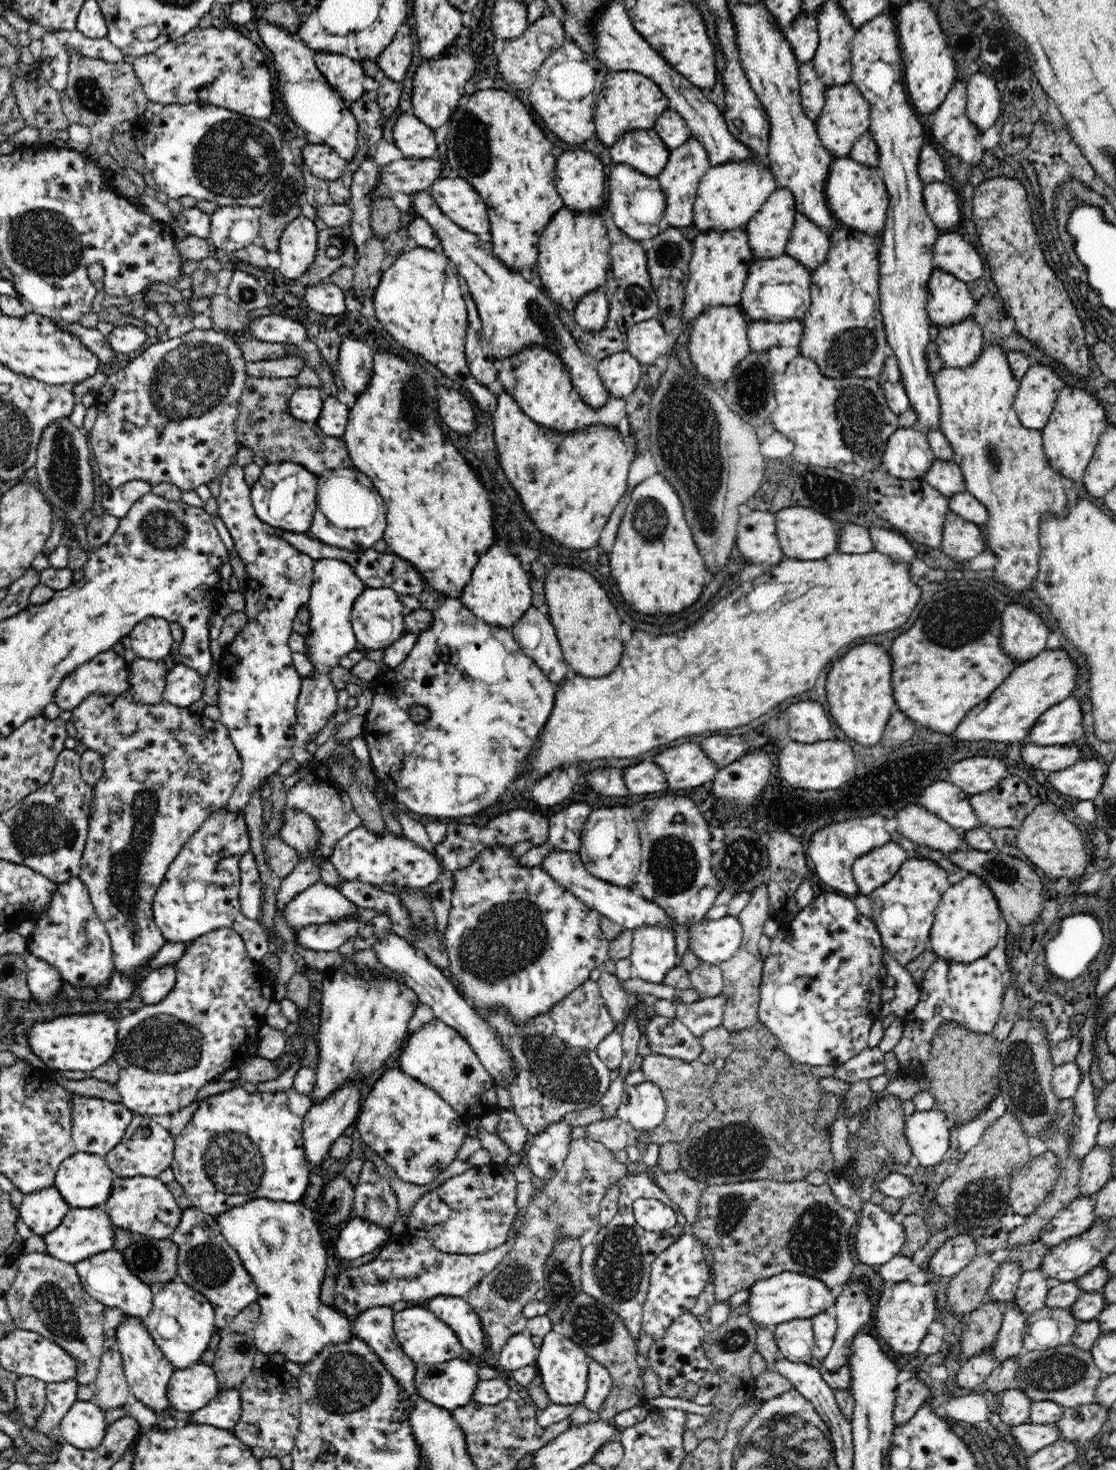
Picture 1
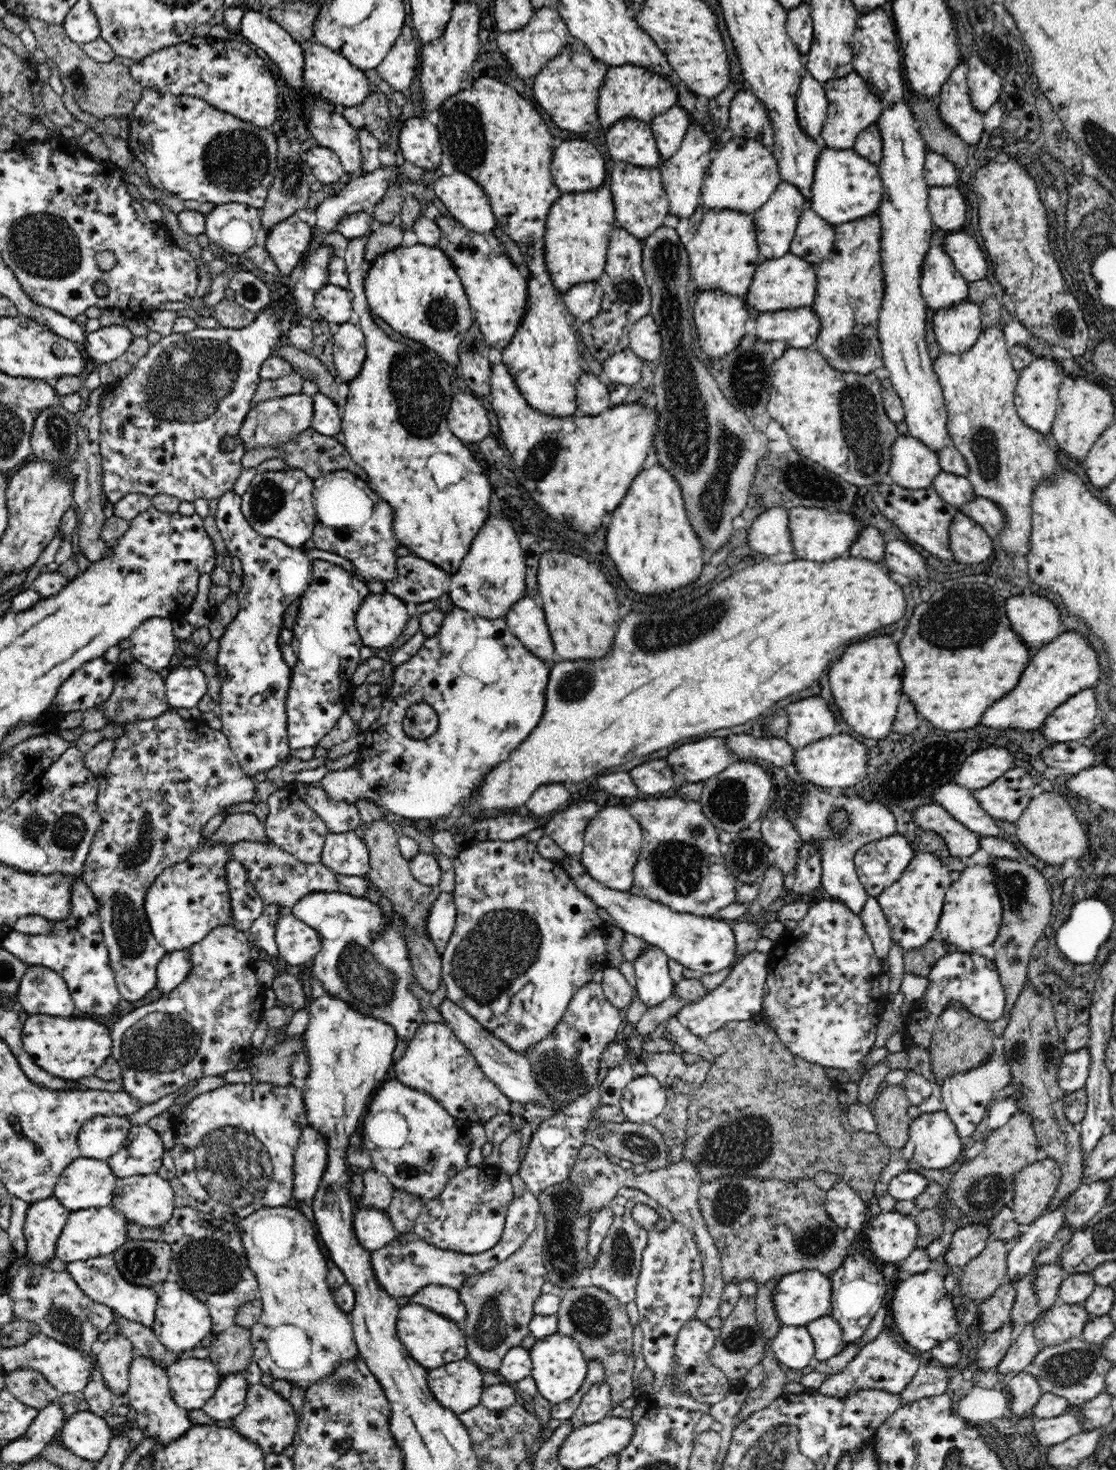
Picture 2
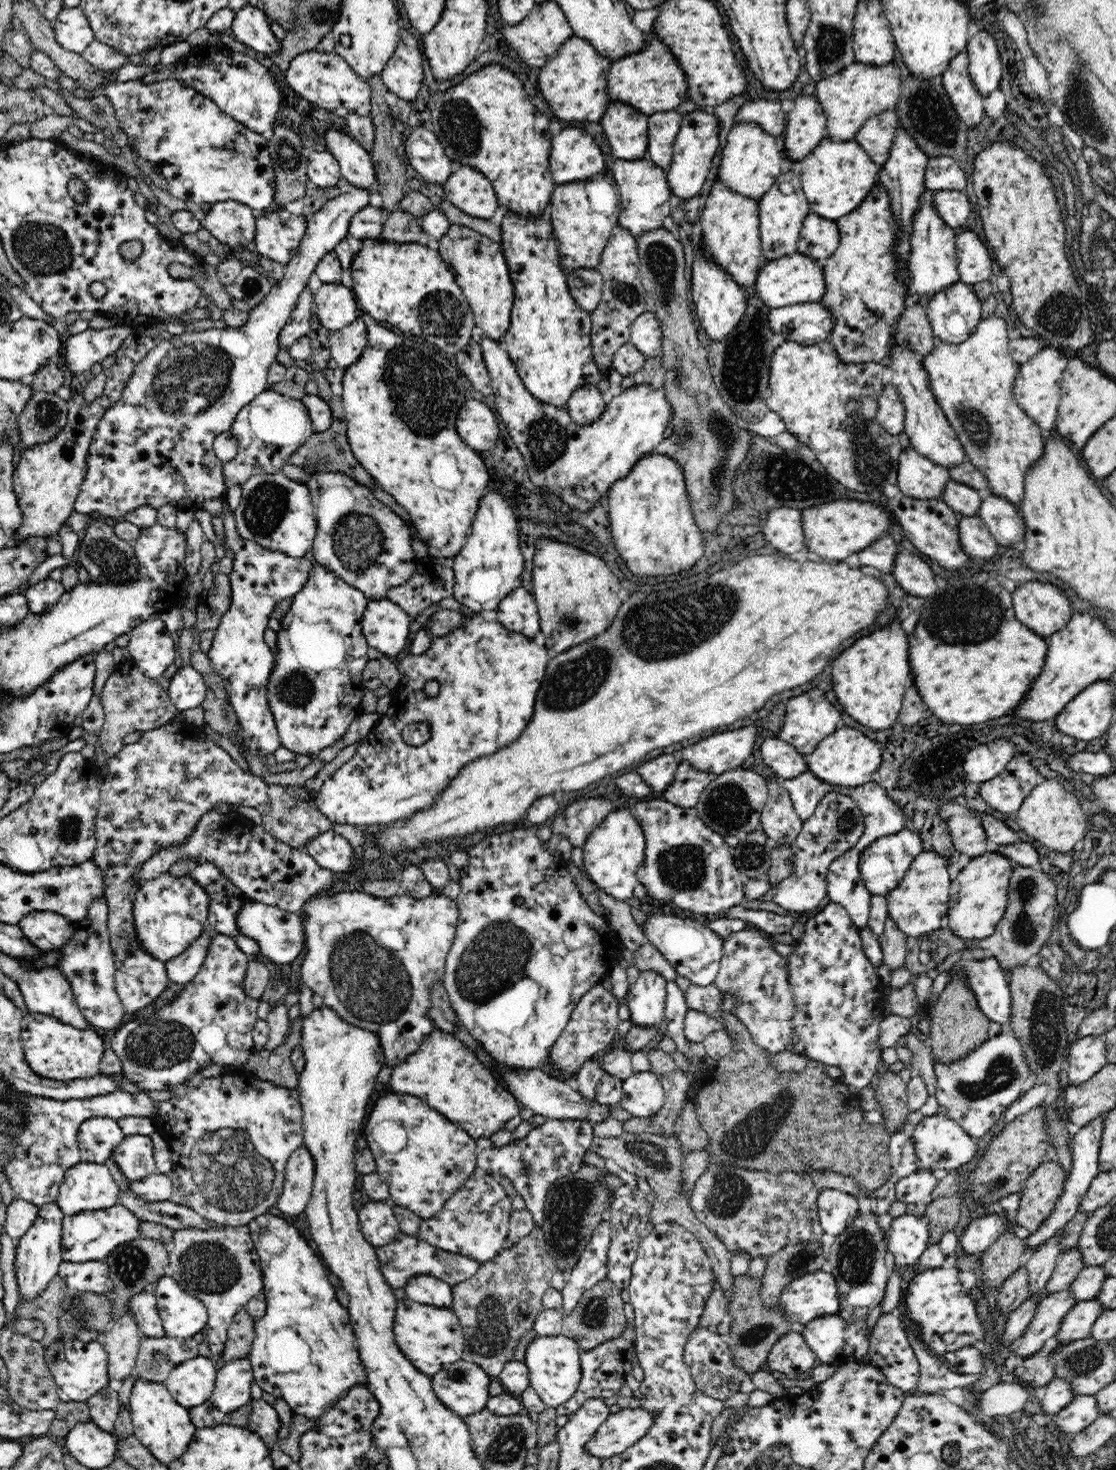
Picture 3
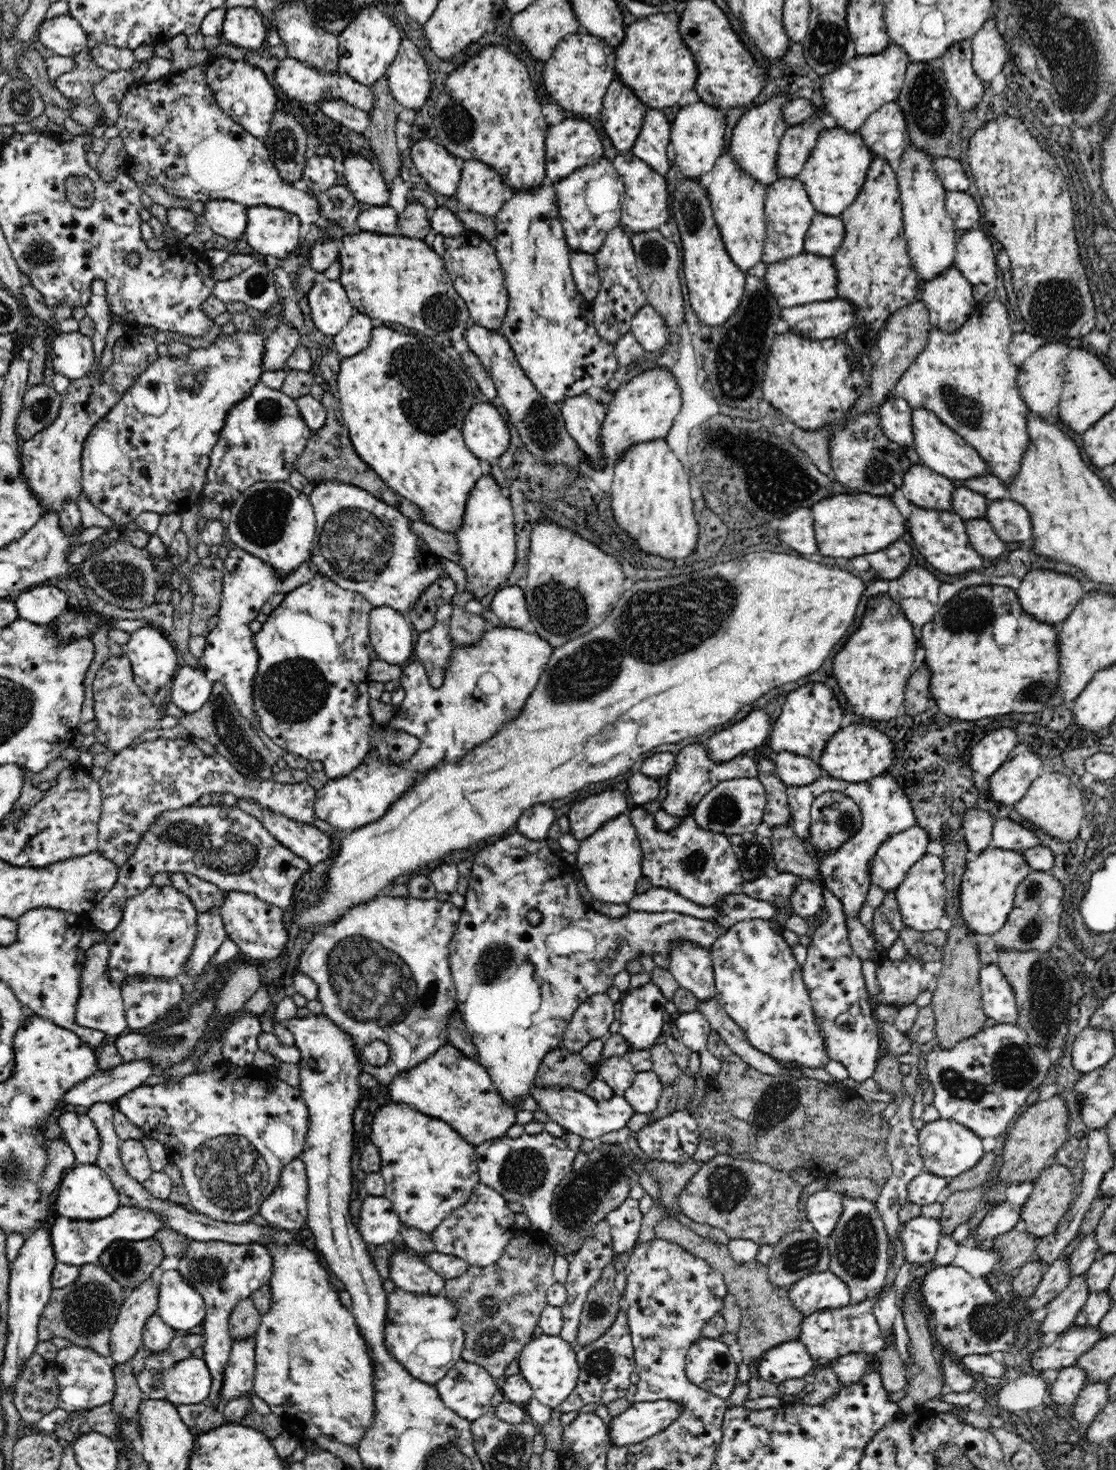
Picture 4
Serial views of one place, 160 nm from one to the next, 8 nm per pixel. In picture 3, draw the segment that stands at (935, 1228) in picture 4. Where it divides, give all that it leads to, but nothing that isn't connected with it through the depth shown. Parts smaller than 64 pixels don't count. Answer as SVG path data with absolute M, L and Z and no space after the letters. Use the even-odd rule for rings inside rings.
M910 1214L897 1217L887 1232L887 1252L894 1256L898 1265L906 1268L919 1262L930 1246L930 1235L931 1228L926 1217L912 1218Z

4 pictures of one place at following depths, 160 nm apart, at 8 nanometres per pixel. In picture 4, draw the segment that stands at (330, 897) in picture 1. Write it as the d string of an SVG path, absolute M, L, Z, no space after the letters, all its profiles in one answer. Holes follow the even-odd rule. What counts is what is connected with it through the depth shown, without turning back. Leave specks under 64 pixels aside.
M378 895L370 902L352 907L336 924L314 934L300 956L297 970L310 976L319 986L317 999L322 1002L322 1013L350 1035L360 1072L371 1074L380 1089L389 1090L397 1076L450 1043L447 1028L458 1010L449 947L460 917L461 909L451 901ZM373 1040L381 1040L389 1046L389 1061L384 1066L370 1065L362 1057L362 1048Z

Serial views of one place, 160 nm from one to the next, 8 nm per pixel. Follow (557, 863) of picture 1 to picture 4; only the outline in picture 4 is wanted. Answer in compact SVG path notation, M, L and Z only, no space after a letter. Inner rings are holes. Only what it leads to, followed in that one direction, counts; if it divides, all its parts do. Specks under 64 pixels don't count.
M680 941L669 954L669 971L682 988L692 992L699 1002L715 998L714 971L709 949Z

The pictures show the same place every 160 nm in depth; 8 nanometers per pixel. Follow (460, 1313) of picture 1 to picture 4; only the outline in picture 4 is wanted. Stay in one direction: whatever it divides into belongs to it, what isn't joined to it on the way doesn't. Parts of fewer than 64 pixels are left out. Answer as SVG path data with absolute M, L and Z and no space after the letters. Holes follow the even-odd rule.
M397 1245L388 1261L389 1278L396 1287L416 1294L443 1294L445 1280L406 1245Z

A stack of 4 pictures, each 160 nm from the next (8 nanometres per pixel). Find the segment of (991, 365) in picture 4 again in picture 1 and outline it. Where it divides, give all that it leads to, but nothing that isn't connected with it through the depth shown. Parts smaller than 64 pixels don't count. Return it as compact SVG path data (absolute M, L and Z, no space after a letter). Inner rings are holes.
M983 346L972 364L964 368L945 365L934 375L940 401L939 430L952 445L955 462L963 472L967 491L979 499L989 512L983 531L988 550L997 556L994 576L998 582L1010 586L1012 590L1028 590L1038 572L1040 518L1046 512L1064 514L1066 508L1062 475L1054 469L1044 452L1041 431L1025 429L1014 410L1013 402L1020 381L1012 374L1007 350L1003 346Z

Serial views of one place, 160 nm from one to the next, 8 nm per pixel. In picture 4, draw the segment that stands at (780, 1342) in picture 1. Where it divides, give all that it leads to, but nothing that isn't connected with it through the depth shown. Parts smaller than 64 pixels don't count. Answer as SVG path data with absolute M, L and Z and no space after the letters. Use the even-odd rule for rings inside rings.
M799 1339L771 1348L759 1358L758 1378L778 1386L781 1382L803 1378L812 1372L814 1359Z

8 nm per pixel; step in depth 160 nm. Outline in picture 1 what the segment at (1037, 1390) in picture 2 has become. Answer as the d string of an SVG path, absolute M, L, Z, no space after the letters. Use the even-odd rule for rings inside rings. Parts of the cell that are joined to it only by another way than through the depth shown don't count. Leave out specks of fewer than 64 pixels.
M1009 1387L1002 1392L1000 1398L1002 1402L999 1404L998 1412L1003 1423L1018 1426L1029 1421L1033 1401L1028 1398L1026 1392Z

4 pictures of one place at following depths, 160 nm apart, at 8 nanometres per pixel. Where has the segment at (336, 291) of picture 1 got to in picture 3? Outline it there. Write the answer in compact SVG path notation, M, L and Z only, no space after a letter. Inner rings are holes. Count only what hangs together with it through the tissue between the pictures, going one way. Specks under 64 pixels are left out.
M323 284L313 296L313 303L320 324L331 331L347 327L360 318L359 306L347 285Z

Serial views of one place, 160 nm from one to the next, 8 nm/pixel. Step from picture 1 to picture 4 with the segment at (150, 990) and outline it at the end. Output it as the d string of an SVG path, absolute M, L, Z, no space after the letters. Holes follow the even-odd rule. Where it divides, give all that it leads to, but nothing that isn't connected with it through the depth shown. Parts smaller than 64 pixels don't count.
M214 908L198 914L197 930L195 949L183 970L186 974L201 974L219 946L227 939L222 917Z

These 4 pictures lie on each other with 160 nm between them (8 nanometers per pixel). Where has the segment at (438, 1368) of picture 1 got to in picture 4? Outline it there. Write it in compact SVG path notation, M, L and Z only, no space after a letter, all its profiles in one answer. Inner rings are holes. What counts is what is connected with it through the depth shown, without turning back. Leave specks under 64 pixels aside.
M464 1360L458 1361L435 1387L445 1406L470 1422L493 1411L490 1400L499 1390L483 1366Z

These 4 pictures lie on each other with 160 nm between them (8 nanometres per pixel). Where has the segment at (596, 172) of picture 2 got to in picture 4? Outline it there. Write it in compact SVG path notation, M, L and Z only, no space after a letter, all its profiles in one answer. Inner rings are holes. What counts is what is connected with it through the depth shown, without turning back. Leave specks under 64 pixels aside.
M566 117L559 124L548 126L545 140L546 179L554 184L558 183L572 172L594 164L604 155L600 137L596 128L586 119Z

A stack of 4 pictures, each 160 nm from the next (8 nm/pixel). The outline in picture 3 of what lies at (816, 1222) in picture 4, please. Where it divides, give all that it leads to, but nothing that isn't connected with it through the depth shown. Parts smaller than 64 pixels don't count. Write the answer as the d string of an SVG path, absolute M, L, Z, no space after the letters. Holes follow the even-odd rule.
M821 1189L817 1199L818 1220L824 1233L838 1236L844 1232L852 1218L858 1215L856 1198L836 1189Z

